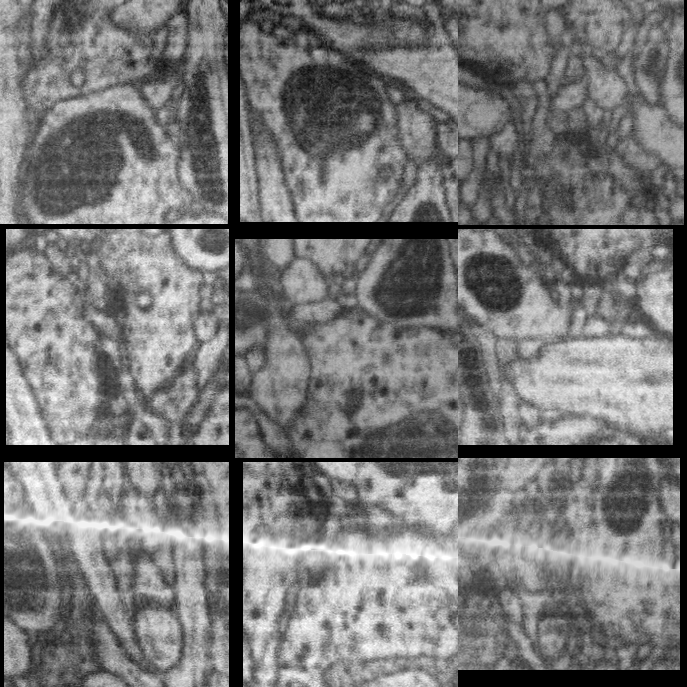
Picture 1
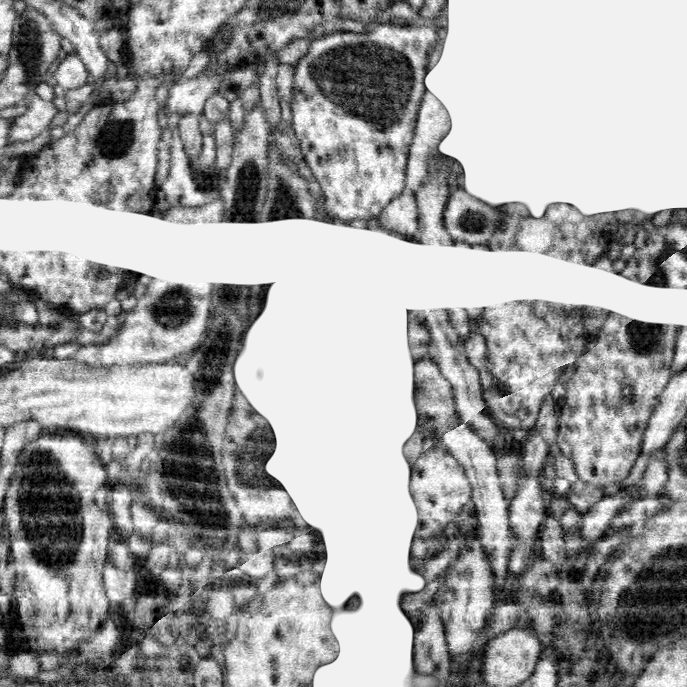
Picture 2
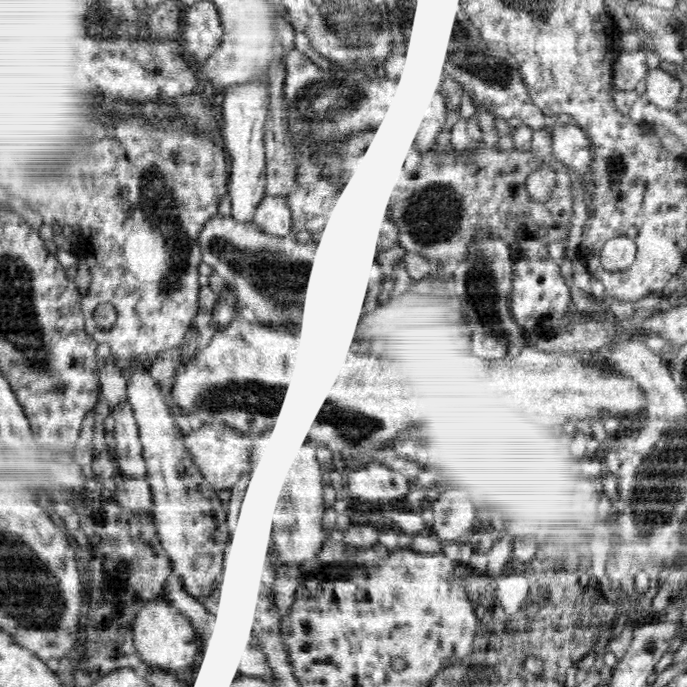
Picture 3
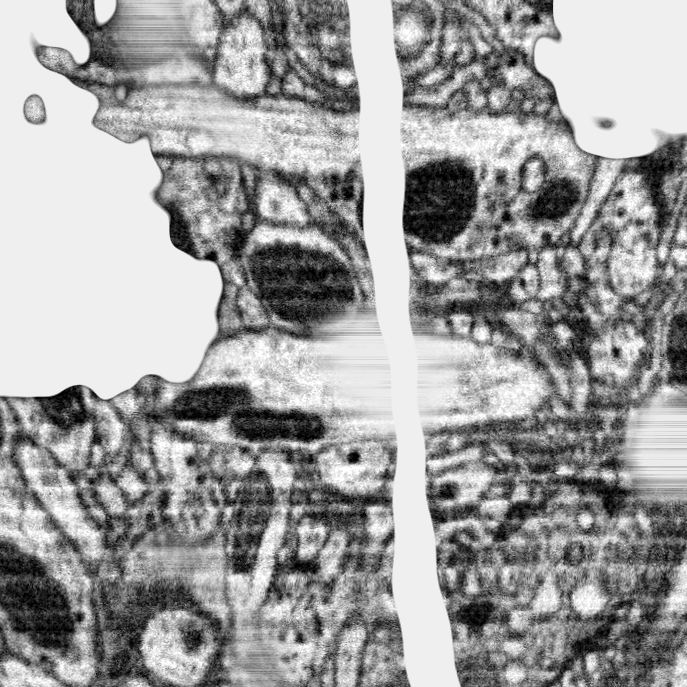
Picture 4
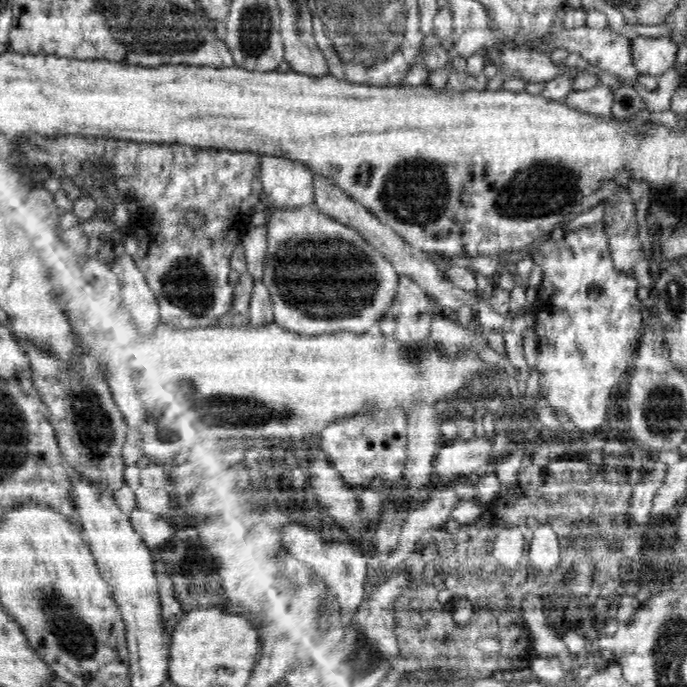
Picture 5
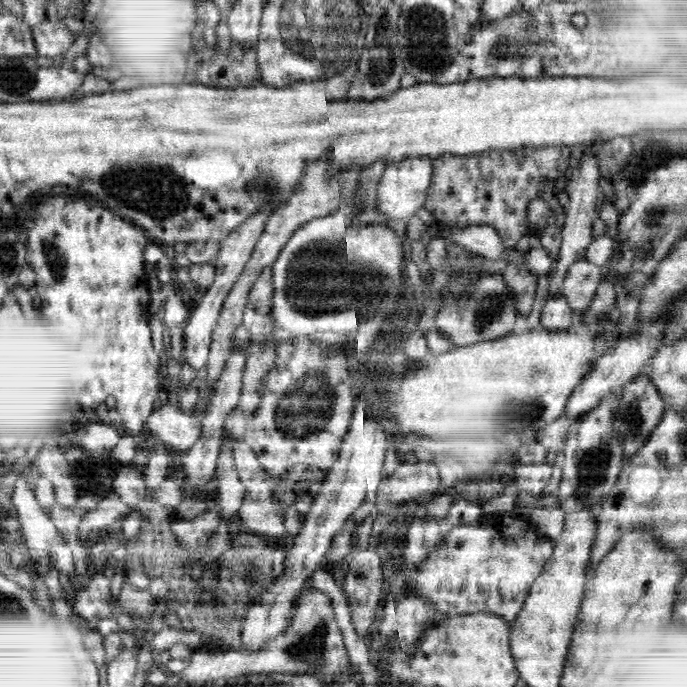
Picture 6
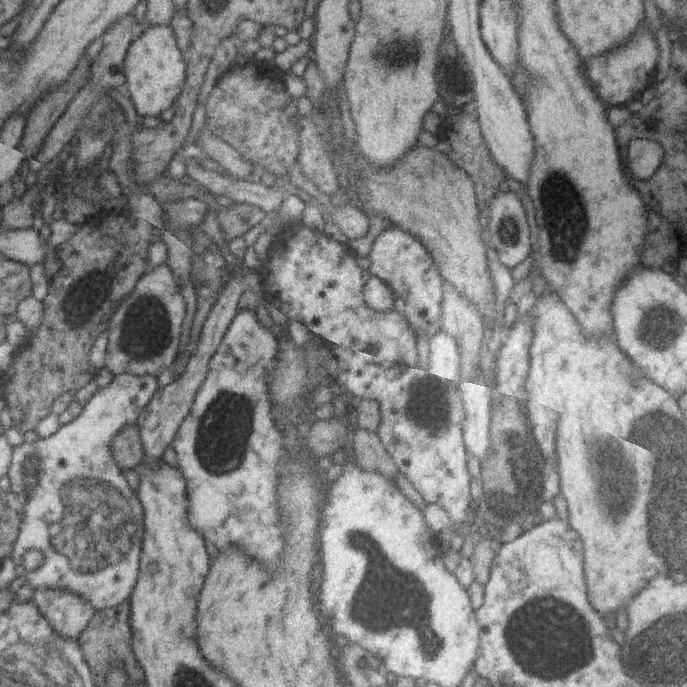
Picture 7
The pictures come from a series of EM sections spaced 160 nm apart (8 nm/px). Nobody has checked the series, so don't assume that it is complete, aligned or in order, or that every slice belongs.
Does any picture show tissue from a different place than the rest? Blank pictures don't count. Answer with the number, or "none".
7

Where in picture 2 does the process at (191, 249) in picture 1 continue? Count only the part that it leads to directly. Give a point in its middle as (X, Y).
(469, 216)

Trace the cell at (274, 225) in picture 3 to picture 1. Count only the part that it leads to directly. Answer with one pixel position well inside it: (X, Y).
(302, 282)

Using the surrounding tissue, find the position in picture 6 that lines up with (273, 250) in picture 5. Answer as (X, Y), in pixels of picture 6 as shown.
(409, 269)

